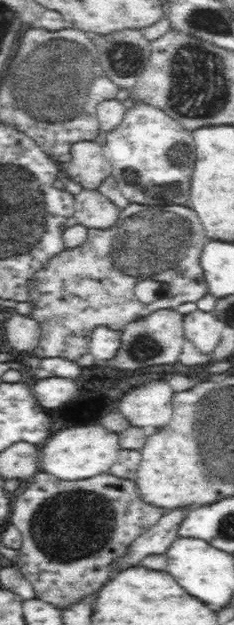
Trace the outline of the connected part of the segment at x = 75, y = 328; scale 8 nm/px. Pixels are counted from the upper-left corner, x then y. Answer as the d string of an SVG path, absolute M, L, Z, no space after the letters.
M162 202L159 207L157 207L157 204L130 203L125 209L120 211L117 223L111 228L106 230L88 229L87 241L82 246L73 249L66 247L61 253L51 258L50 262L46 263L30 279L28 297L29 301L33 304L31 317L39 322L42 329L38 346L32 353L43 359L57 359L57 357L62 357L66 361L76 362L78 358L87 352L89 337L93 329L107 327L121 331L129 322L145 317L154 311L162 309L174 310L181 303L191 303L191 301L196 302L198 299L201 299L203 295L207 295L207 289L204 287L199 259L203 253L203 248L207 247L208 241L208 235L205 233L204 227L201 225L195 210L188 209L188 207L183 207L182 205L166 205Z

